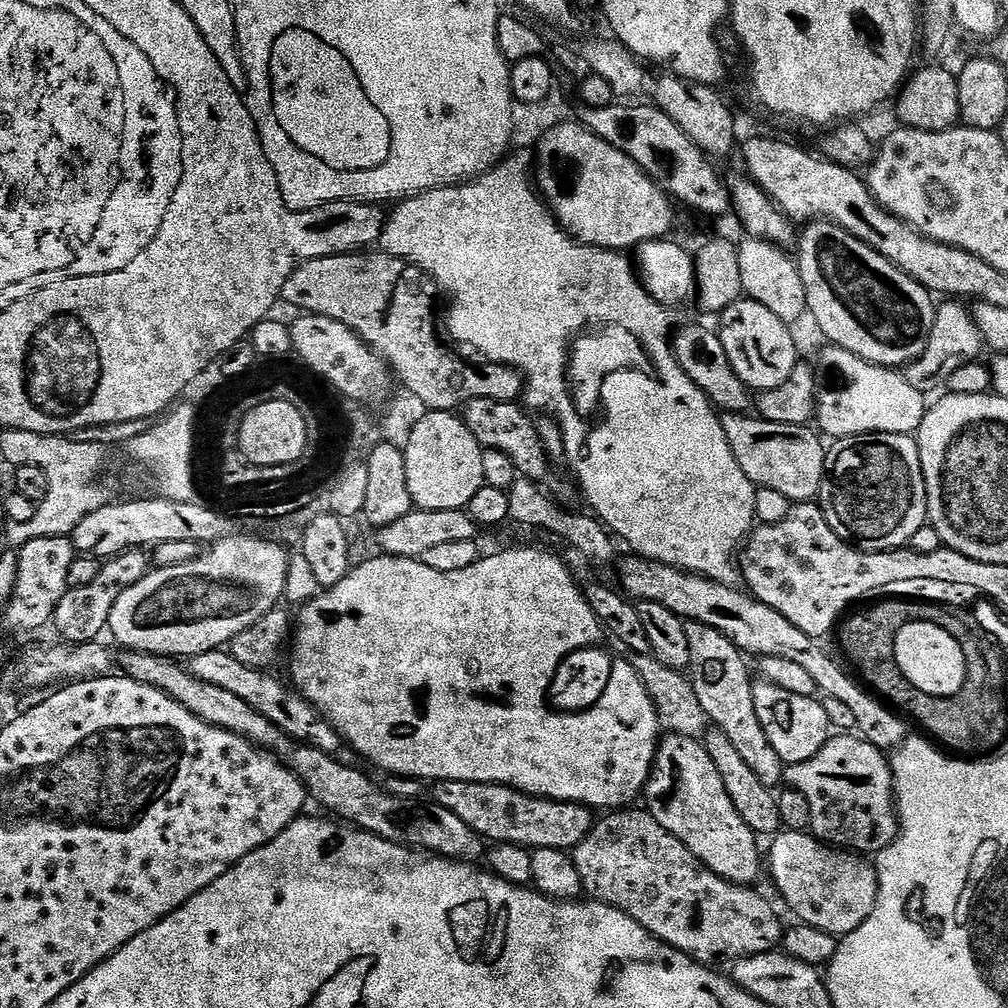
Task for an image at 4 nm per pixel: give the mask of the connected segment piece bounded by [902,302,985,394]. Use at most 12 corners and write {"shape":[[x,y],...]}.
{"shape":[[963,303],[941,307],[926,350],[903,369],[931,394],[977,363],[985,342]]}

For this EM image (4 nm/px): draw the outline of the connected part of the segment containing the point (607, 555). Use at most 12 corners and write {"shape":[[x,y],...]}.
{"shape":[[535,481],[508,490],[509,521],[548,532],[604,564],[611,533],[593,515],[566,512]]}

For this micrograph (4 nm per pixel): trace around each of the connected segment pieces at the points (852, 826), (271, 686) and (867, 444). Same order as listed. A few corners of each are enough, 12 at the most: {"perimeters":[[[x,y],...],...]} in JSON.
{"perimeters":[[[833,735],[783,783],[811,835],[853,854],[896,841],[889,757]],[[231,651],[186,667],[302,744],[336,756],[340,735],[299,692]],[[915,435],[846,436],[818,503],[862,552],[928,519]]]}

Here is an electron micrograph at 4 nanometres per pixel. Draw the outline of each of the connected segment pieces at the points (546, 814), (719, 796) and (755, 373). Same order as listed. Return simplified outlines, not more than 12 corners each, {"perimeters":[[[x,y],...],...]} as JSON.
{"perimeters":[[[441,780],[435,803],[485,841],[571,850],[593,809]],[[665,735],[647,811],[714,874],[761,879],[703,743]],[[741,298],[719,317],[734,374],[774,390],[798,363],[793,329]]]}

